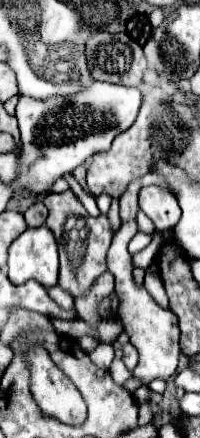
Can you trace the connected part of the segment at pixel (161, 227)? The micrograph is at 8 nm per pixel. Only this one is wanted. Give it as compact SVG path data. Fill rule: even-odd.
M147 186L139 192L139 208L153 220L157 232L173 230L181 218L177 198L161 186Z

